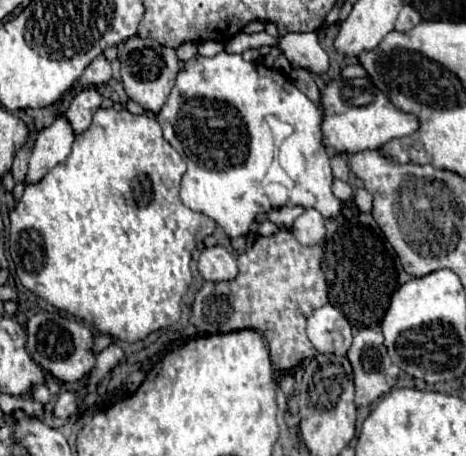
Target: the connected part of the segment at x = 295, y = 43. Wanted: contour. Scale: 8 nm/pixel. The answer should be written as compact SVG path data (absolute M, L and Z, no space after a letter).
M317 32L285 34L277 44L293 68L305 68L311 74L329 70L329 56L317 40Z

